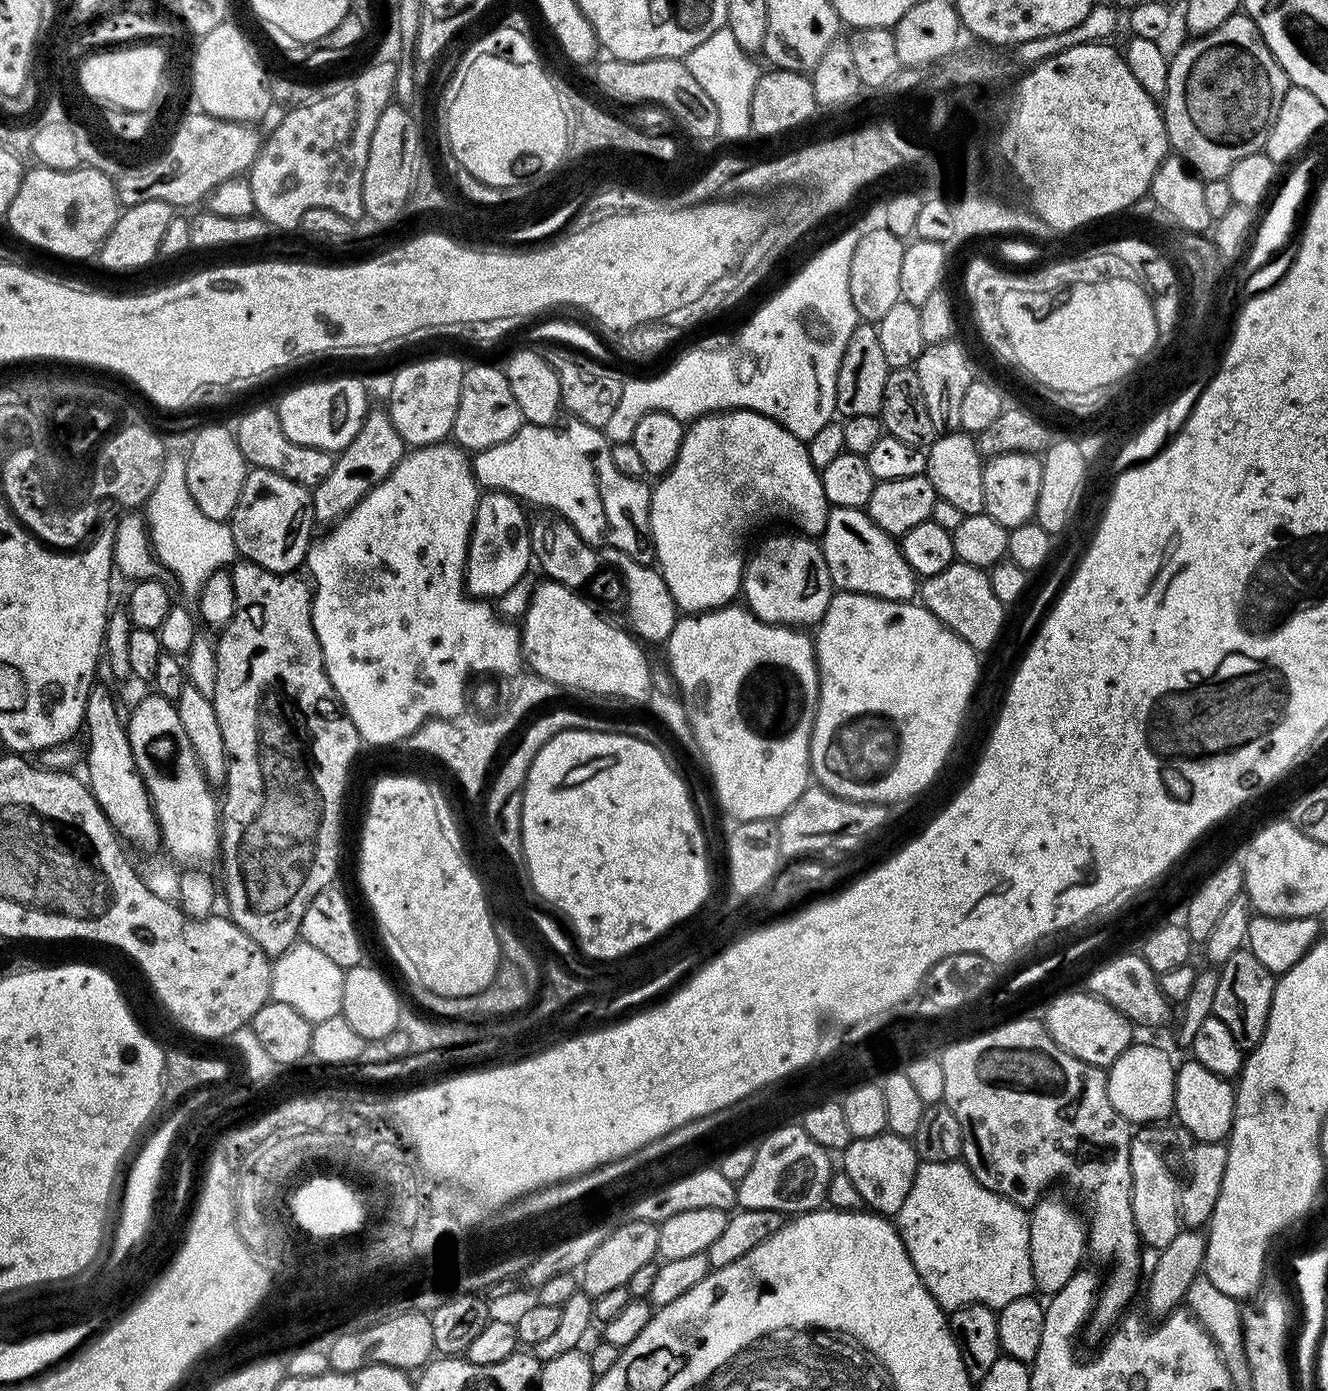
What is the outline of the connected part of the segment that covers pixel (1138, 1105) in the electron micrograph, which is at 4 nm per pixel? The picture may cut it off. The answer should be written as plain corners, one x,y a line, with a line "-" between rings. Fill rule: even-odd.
1134,1042
1107,1069
1110,1102
1136,1126
1155,1125
1167,1121
1174,1112
1177,1065
1160,1048

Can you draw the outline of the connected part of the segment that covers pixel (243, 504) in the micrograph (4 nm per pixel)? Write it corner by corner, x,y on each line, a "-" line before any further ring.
252,468
244,479
230,523
234,546
243,559
271,572
295,573
296,567
307,561
314,539
311,491
298,482
290,482
290,478
282,478
282,474
274,474
274,470

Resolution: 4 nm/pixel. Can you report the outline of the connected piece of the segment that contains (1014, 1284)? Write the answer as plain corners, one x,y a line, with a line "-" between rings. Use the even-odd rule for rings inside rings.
951,1160
921,1163
917,1167
914,1186
910,1186
910,1194
906,1194
902,1210
896,1212
894,1223
906,1246
906,1254
910,1254
910,1262
914,1262
914,1270
918,1270
918,1278
922,1278
926,1290
930,1290
941,1308
951,1310
984,1304
987,1308
999,1310
1014,1302
1014,1298
1026,1298
1037,1291
1034,1270
1030,1266
1028,1218
1025,1209
994,1194
994,1190
986,1190
986,1186
974,1178
967,1164

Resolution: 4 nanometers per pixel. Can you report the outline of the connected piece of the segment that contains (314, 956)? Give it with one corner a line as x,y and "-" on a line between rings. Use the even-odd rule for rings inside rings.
303,940
297,941
273,961
270,998
294,1006
312,1023
341,1015
345,969

